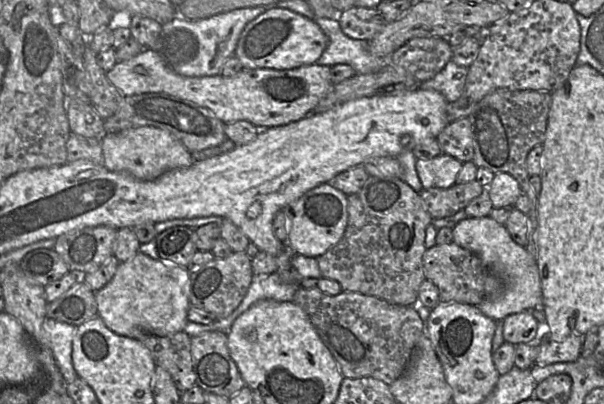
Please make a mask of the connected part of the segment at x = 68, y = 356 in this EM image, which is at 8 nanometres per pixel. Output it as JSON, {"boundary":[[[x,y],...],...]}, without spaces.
{"boundary":[[[47,317],[42,326],[64,380],[73,382],[78,378],[72,364],[72,341],[77,327]]]}

